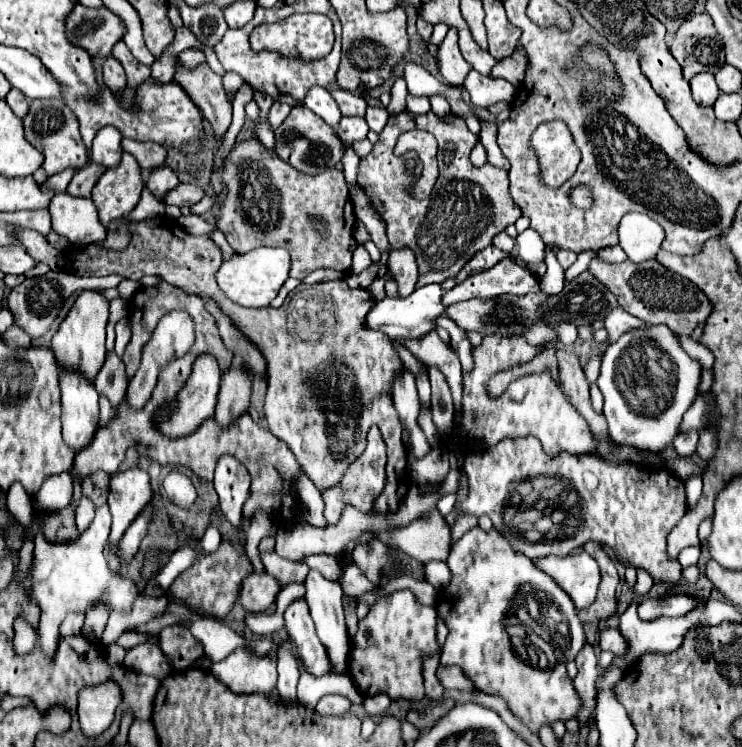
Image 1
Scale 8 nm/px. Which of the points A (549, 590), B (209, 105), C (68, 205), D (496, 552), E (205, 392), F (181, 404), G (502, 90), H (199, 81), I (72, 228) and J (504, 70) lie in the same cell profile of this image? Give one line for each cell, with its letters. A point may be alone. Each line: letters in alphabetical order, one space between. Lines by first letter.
A D
B H
C I
E F
G
J

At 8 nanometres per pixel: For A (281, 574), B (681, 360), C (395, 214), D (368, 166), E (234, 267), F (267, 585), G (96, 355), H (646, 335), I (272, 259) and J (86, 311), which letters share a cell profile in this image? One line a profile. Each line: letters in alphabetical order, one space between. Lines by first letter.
A
B H
C D
E I
F
G J

